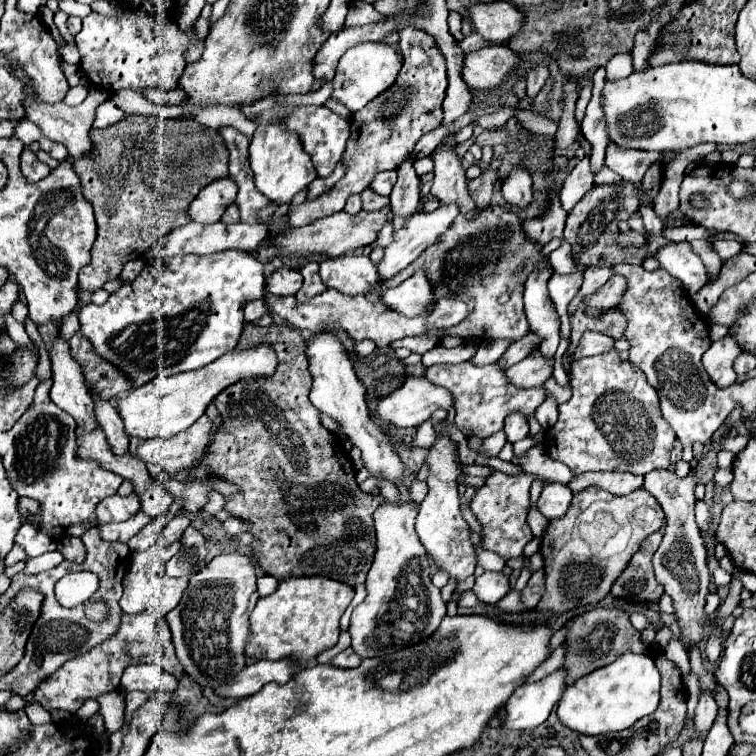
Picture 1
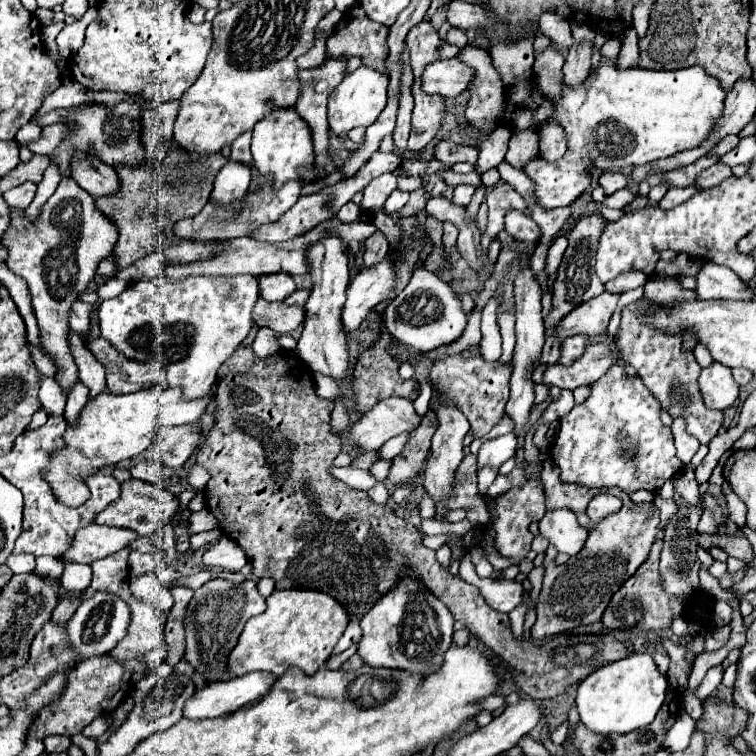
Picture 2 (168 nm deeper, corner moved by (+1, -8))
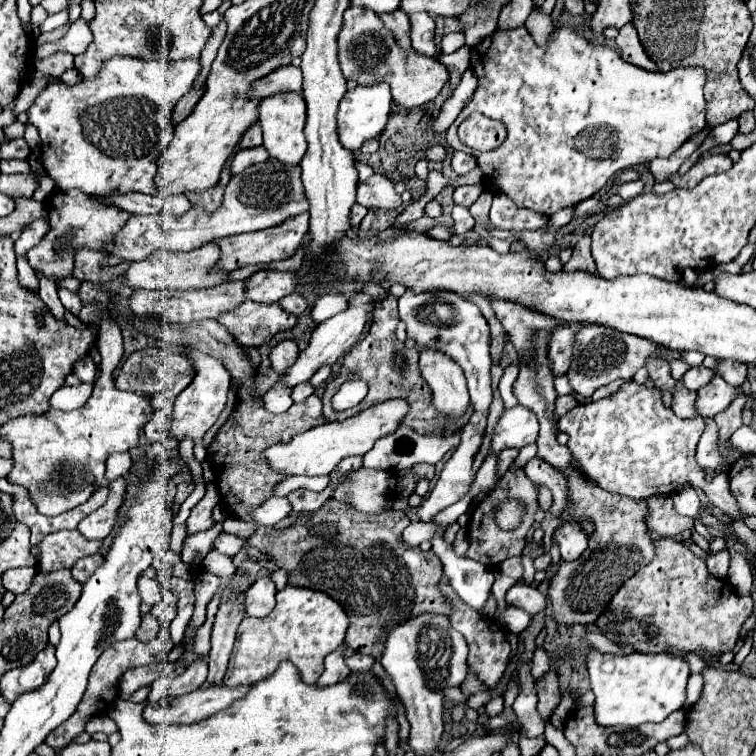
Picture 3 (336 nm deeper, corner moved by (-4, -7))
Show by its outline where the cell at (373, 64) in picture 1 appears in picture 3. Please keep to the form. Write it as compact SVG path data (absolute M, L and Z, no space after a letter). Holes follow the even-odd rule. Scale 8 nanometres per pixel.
M374 83L374 85L356 85L354 89L346 91L346 95L340 99L340 109L338 109L338 135L340 143L356 151L366 139L378 137L388 121L390 113L390 85L388 83Z

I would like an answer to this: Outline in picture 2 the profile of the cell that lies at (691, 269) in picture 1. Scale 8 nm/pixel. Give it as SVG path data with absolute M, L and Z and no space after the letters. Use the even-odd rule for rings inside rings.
M705 262L699 270L697 292L703 300L751 300L755 296L753 286L741 282L741 278L737 278L727 266L717 266L713 262Z

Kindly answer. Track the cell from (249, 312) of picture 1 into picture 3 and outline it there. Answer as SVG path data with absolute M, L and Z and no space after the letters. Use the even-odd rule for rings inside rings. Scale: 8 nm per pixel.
M284 339L280 343L276 343L272 349L270 349L270 367L278 373L278 375L284 375L298 359L298 345L294 339Z

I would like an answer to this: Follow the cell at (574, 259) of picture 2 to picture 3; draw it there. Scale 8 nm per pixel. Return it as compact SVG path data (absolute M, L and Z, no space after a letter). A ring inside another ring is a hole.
M582 237L574 249L572 249L572 259L564 265L564 271L584 271L590 275L598 275L596 263L590 255L590 237Z

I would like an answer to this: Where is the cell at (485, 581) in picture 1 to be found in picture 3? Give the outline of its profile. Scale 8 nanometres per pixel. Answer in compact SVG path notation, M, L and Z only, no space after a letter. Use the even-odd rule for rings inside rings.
M518 581L508 589L506 603L522 609L526 613L538 613L538 611L546 609L546 595L540 593L534 585Z

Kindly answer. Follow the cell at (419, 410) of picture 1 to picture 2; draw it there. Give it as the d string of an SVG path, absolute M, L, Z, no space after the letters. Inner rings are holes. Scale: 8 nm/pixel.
M391 396L377 402L369 412L365 412L347 432L349 444L361 452L377 452L383 442L419 426L419 416L415 414L413 402L407 398Z

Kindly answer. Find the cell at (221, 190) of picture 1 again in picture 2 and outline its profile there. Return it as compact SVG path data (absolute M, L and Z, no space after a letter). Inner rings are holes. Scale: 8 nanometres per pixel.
M229 160L215 178L215 188L211 198L217 206L223 206L227 202L237 202L247 192L251 182L251 166L239 164Z

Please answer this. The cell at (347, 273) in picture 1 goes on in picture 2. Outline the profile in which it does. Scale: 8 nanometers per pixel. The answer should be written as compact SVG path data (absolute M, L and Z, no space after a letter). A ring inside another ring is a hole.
M419 268L413 272L405 290L385 310L385 326L401 344L409 346L417 354L425 354L459 340L467 328L467 314L447 282L433 272Z

